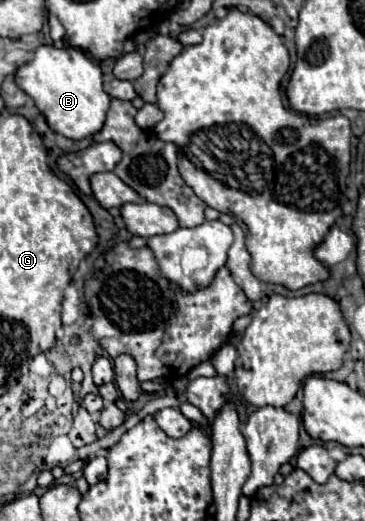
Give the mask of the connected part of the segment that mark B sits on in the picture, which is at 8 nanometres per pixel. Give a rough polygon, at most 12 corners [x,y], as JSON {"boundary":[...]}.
{"boundary":[[42,45],[16,83],[52,131],[102,129],[110,97],[82,51]]}

